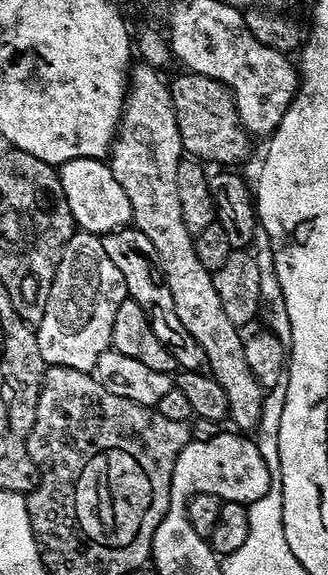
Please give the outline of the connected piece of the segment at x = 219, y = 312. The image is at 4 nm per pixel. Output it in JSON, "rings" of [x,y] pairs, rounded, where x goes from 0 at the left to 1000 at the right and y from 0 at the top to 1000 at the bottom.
{"rings":[[[427,106],[399,118],[390,141],[390,167],[378,172],[378,195],[335,264],[335,289],[360,320],[393,344],[402,365],[399,386],[445,412],[457,412],[457,426],[476,435],[476,456],[500,473],[500,492],[518,503],[518,517],[530,517],[530,537],[543,544],[543,558],[567,565],[567,579],[616,600],[622,630],[646,657],[677,670],[677,683],[689,683],[695,699],[695,729],[704,741],[732,753],[768,753],[805,722],[805,689],[811,680],[777,659],[774,649],[750,631],[738,602],[735,570],[701,551],[689,551],[689,537],[677,537],[677,522],[665,517],[665,503],[652,503],[646,473],[604,454],[591,405],[567,398],[567,384],[555,384],[555,350],[543,343],[543,287],[564,275],[555,238],[543,231],[543,203],[530,203],[530,176],[515,139],[497,137],[491,125],[454,110]]]}

